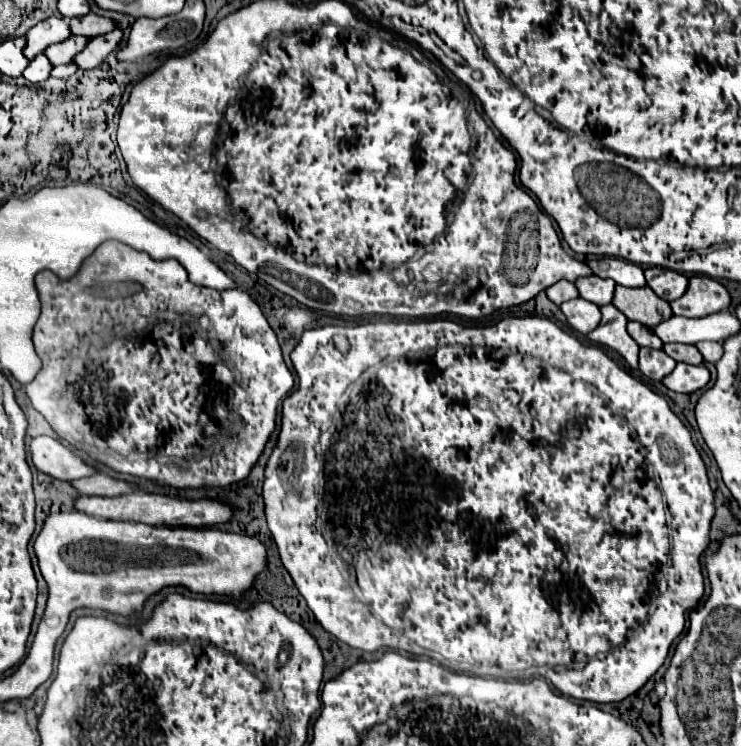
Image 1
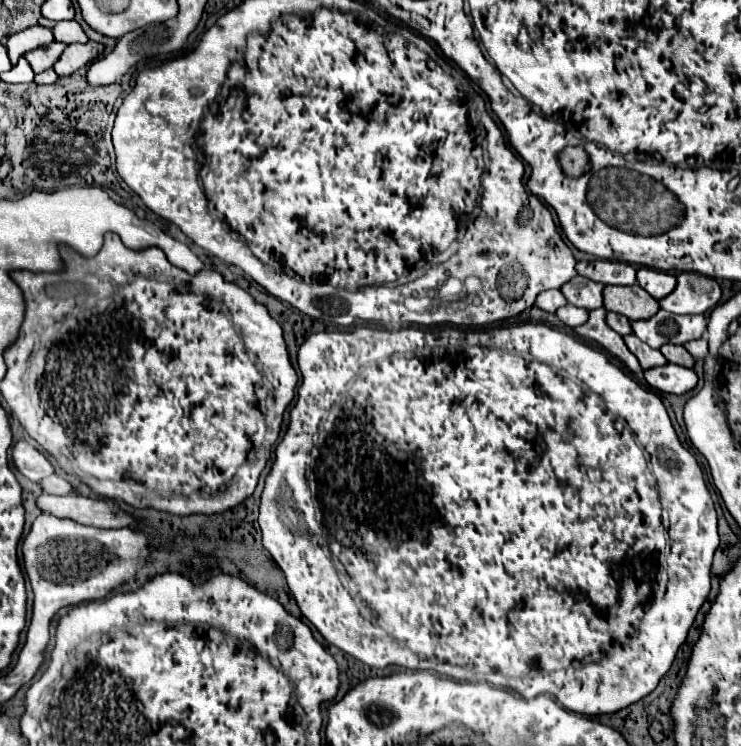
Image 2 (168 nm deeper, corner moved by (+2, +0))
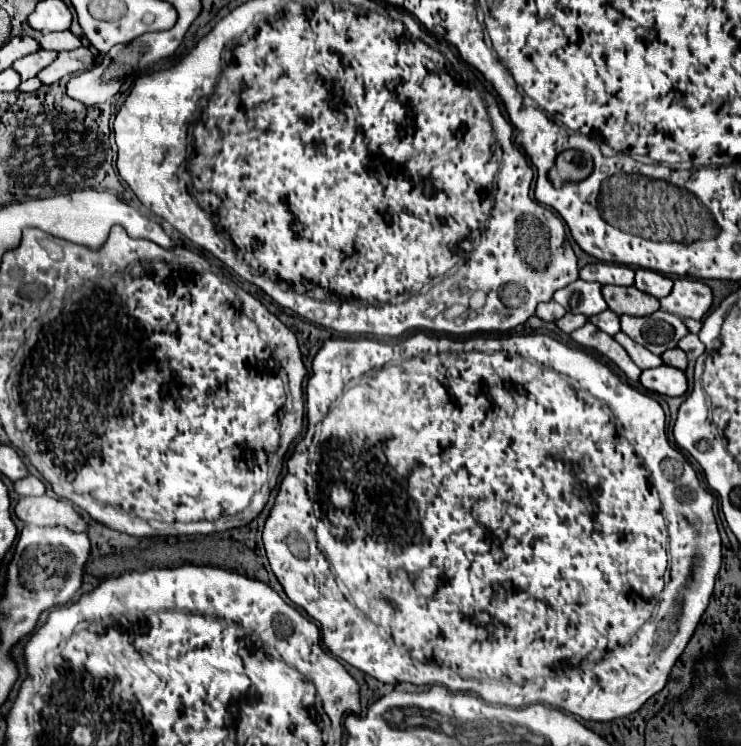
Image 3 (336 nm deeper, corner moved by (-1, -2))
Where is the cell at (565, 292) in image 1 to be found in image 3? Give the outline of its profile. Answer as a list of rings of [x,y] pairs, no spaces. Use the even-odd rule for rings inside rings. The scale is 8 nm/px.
[[[554,300],[544,302],[544,304],[538,304],[538,308],[536,308],[536,316],[538,316],[540,320],[546,320],[546,322],[556,322],[556,320],[562,318],[564,314],[566,314],[566,310],[564,310],[560,304],[556,304]]]

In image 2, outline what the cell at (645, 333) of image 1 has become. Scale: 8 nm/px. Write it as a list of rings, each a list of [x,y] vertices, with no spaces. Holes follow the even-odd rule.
[[[607,312],[607,324],[609,324],[617,334],[621,334],[621,336],[633,334],[633,332],[631,332],[631,322],[629,322],[625,316],[621,316],[621,314]]]

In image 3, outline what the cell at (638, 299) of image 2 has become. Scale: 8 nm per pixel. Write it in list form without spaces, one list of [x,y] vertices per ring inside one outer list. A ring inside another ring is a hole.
[[[602,286],[602,294],[608,308],[618,316],[648,316],[660,308],[660,302],[654,296],[644,294],[634,286]]]

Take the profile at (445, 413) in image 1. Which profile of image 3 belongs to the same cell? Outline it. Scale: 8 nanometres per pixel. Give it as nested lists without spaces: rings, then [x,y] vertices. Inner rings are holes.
[[[418,332],[404,342],[378,342],[370,338],[334,338],[326,340],[324,346],[318,350],[312,362],[312,376],[306,386],[306,416],[308,416],[308,430],[304,438],[296,444],[294,454],[290,456],[286,464],[286,476],[280,484],[280,492],[276,496],[276,504],[270,512],[270,518],[266,520],[263,528],[262,540],[266,548],[266,556],[270,562],[272,572],[276,574],[278,582],[282,584],[286,596],[300,608],[306,610],[306,614],[320,624],[320,636],[322,644],[338,658],[348,662],[350,666],[366,672],[368,676],[386,682],[386,684],[408,683],[417,686],[419,691],[432,688],[432,684],[438,684],[442,688],[448,688],[450,694],[468,694],[478,696],[480,700],[488,704],[502,704],[506,708],[520,708],[528,704],[550,704],[552,708],[560,708],[564,712],[570,712],[574,716],[580,716],[584,720],[596,720],[596,722],[610,722],[614,718],[624,718],[636,710],[642,708],[642,704],[652,698],[656,692],[660,692],[666,686],[668,674],[686,648],[688,640],[692,638],[696,624],[700,616],[704,614],[710,594],[714,588],[714,578],[718,574],[720,562],[722,562],[722,542],[716,526],[716,518],[712,514],[714,496],[700,484],[694,468],[688,464],[684,454],[670,446],[666,436],[666,416],[662,406],[656,399],[644,392],[638,392],[636,388],[628,386],[625,379],[620,378],[608,364],[598,362],[598,358],[587,350],[562,344],[550,336],[540,333],[509,334],[507,336],[493,337],[475,335],[465,338],[446,338],[446,336],[428,336],[424,332]],[[482,390],[482,398],[490,398],[490,406],[454,406],[454,402],[466,402],[466,398],[474,398]],[[652,626],[652,638],[650,644],[644,646],[642,640],[638,640],[638,632]]]

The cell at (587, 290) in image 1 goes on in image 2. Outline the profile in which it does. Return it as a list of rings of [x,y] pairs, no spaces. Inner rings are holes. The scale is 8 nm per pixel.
[[[583,276],[571,278],[567,284],[563,284],[561,292],[565,294],[569,304],[575,304],[587,310],[595,310],[603,306],[603,284],[597,284]]]

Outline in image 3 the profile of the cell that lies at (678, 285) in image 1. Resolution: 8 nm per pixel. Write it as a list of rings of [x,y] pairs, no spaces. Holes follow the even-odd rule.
[[[638,268],[636,270],[636,282],[634,282],[634,286],[640,292],[652,294],[654,298],[664,298],[672,290],[672,280],[668,276],[664,276],[664,274],[654,272],[654,270],[642,270],[642,268]]]

